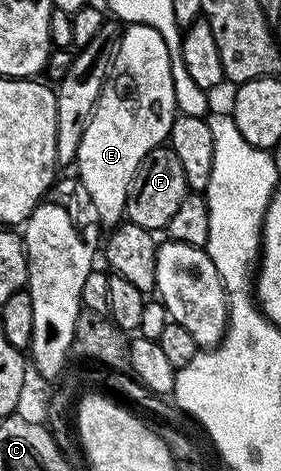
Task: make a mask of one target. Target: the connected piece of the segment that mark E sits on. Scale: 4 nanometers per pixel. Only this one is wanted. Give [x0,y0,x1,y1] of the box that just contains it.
[76,23,178,229]

